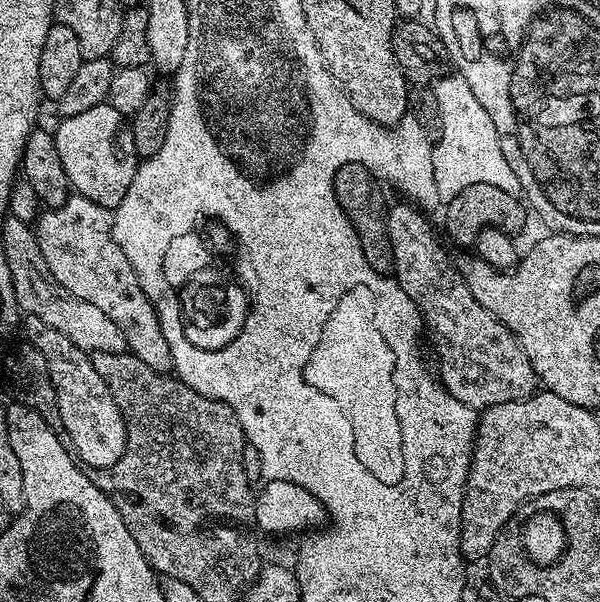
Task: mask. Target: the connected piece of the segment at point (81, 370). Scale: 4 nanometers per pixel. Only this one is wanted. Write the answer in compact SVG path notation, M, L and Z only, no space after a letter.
M26 315L24 327L25 323L26 335L30 338L29 346L40 352L42 363L50 374L50 383L54 386L54 396L58 402L57 422L62 423L61 430L68 440L77 462L86 467L116 465L116 461L120 461L120 457L124 457L126 452L126 422L122 416L122 410L116 405L110 386L104 381L104 377L100 377L93 358L84 349L80 349L80 345L72 345L72 341L68 341L68 337L64 337L64 333L52 329L52 325L46 324L40 317Z

